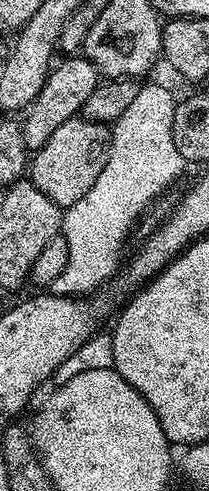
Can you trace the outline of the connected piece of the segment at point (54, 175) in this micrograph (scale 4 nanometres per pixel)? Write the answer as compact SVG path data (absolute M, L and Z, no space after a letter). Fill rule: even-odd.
M75 117L64 121L39 151L33 152L28 163L28 178L31 183L48 197L57 207L71 207L92 185L96 177L104 173L104 165L110 156L111 128L104 123L92 123L84 118Z

